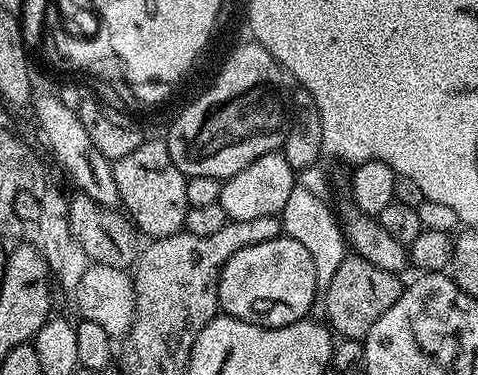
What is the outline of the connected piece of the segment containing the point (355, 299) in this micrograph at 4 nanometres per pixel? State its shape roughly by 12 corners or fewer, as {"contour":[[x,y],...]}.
{"contour":[[345,254],[322,295],[341,340],[363,340],[401,276]]}

